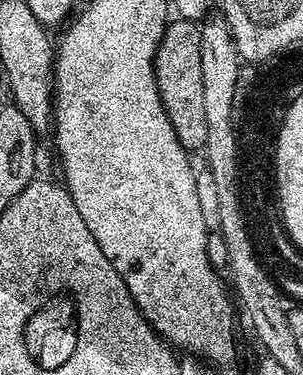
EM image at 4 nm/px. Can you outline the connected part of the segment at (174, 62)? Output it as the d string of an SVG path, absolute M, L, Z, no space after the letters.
M181 17L167 22L166 32L158 46L158 52L154 54L154 75L158 79L158 92L162 98L164 109L168 113L168 121L172 121L172 129L176 129L176 137L180 145L185 147L187 152L195 153L205 148L208 137L208 123L204 115L204 80L203 66L201 64L201 31L202 28L193 19Z

